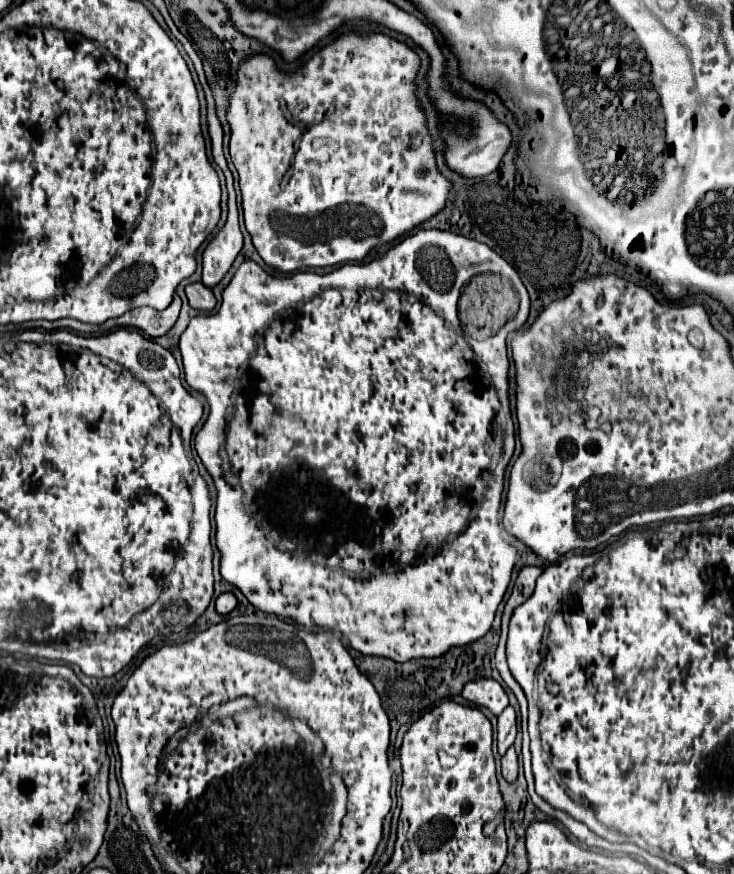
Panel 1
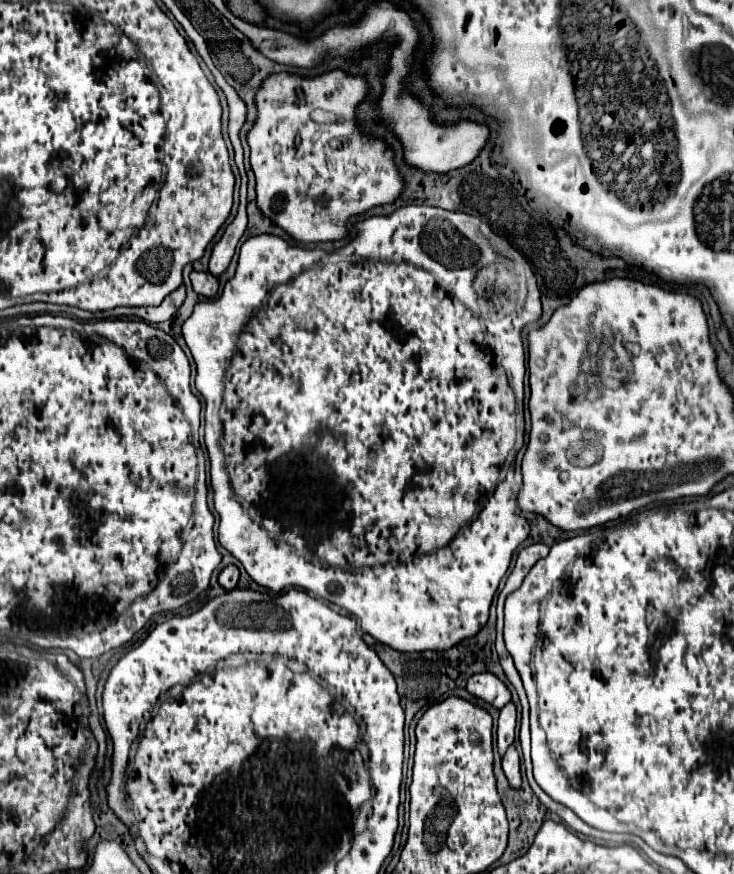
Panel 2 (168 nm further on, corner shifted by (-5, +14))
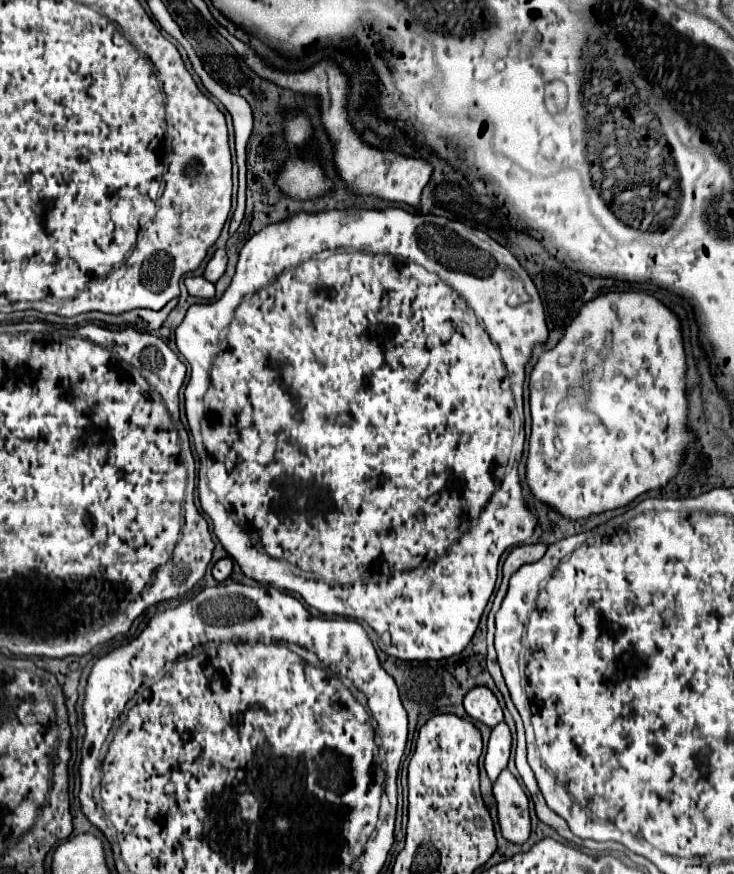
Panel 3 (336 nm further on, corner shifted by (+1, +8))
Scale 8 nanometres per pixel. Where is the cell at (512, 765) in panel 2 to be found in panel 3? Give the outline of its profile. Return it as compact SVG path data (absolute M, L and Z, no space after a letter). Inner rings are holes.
M504 769L493 784L493 795L498 805L498 823L504 839L514 845L526 843L530 837L528 797L508 769Z

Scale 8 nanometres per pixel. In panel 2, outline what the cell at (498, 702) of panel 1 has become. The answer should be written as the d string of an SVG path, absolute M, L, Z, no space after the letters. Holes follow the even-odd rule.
M476 673L476 675L472 675L468 679L466 689L472 695L492 703L496 709L502 709L510 701L508 687L494 673Z

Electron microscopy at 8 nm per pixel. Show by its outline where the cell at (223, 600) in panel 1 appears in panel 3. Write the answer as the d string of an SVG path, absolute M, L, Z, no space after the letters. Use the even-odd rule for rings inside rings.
M224 557L224 559L216 561L214 567L212 567L212 575L214 575L216 581L224 581L224 579L228 579L230 573L232 573L232 559L230 559L230 557Z

